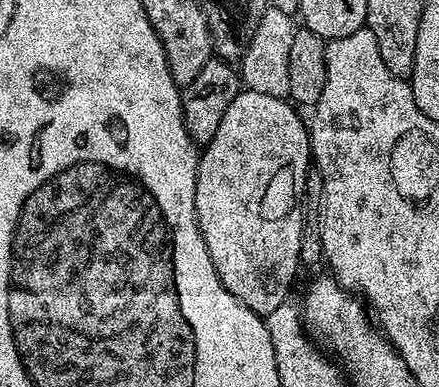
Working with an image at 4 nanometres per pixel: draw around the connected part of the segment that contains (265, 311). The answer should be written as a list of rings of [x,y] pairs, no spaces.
[[[246,89],[240,90],[239,94],[229,101],[229,109],[225,109],[225,117],[221,117],[221,125],[217,125],[217,133],[213,133],[213,141],[209,141],[202,148],[199,156],[199,170],[195,182],[195,216],[197,225],[201,229],[201,237],[209,249],[209,257],[213,261],[213,269],[217,269],[217,277],[237,301],[241,301],[253,313],[266,317],[277,309],[277,305],[288,302],[291,286],[295,283],[295,274],[301,271],[299,254],[301,253],[301,233],[303,232],[303,212],[305,192],[307,189],[307,172],[312,170],[313,160],[311,157],[311,132],[305,119],[302,119],[296,108],[287,99],[269,97],[265,93],[257,93]]]

